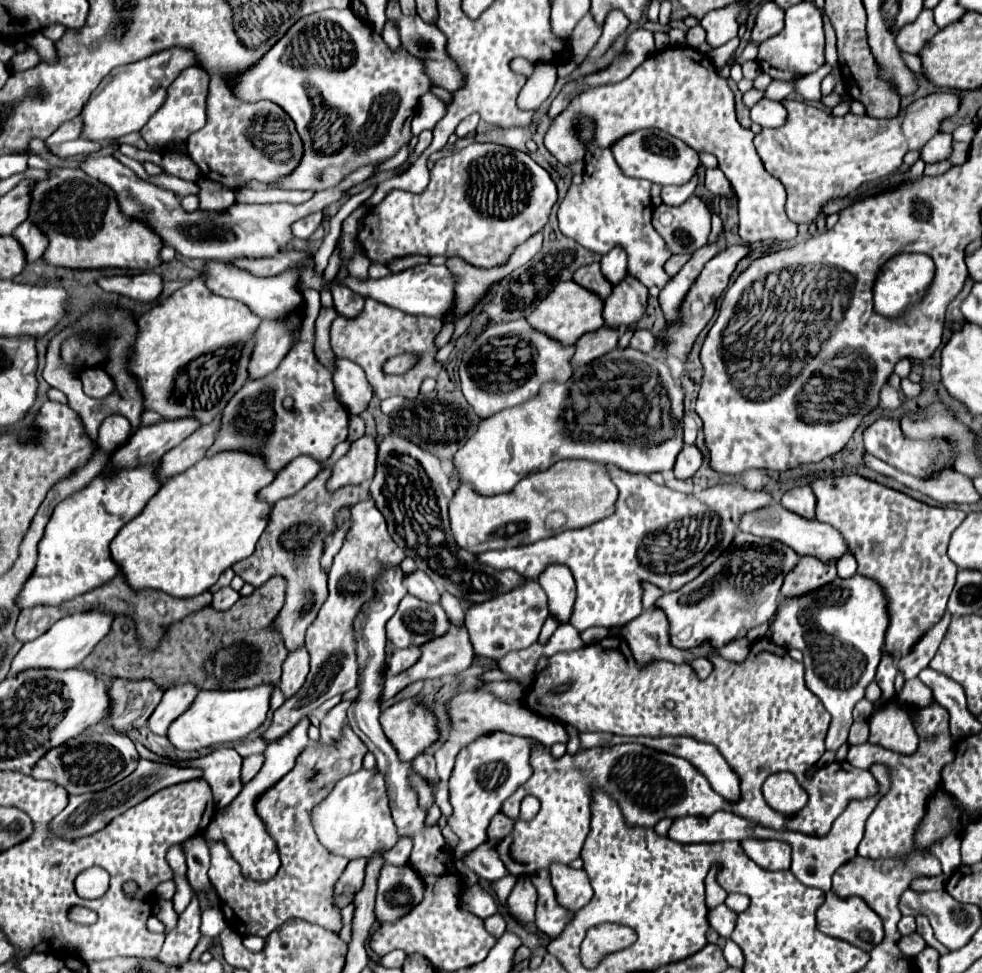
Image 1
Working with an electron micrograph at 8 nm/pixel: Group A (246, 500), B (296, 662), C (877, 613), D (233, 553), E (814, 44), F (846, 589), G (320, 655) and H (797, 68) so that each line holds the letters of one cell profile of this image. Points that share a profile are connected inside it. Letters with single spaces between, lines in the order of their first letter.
A D
B
C F
E H
G

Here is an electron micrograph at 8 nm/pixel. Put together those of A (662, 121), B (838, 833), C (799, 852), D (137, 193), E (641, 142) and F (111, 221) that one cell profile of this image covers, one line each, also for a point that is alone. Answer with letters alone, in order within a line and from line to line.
A
B C
D
E
F

